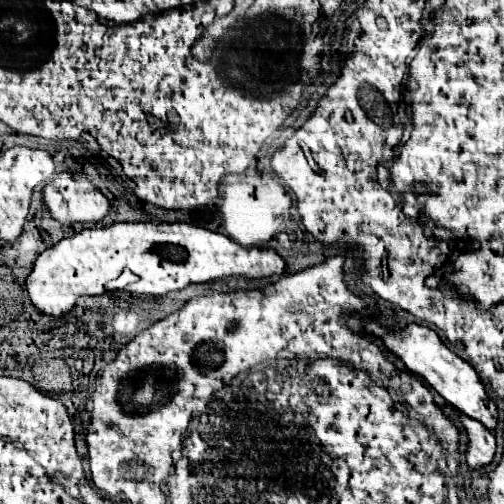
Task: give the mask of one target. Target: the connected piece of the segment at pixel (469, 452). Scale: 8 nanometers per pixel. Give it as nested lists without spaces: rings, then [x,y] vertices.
[[[458,412],[458,420],[466,430],[468,436],[468,448],[466,448],[466,462],[470,468],[482,468],[488,466],[494,450],[496,450],[496,440],[494,434],[484,426],[478,424],[478,420]]]

